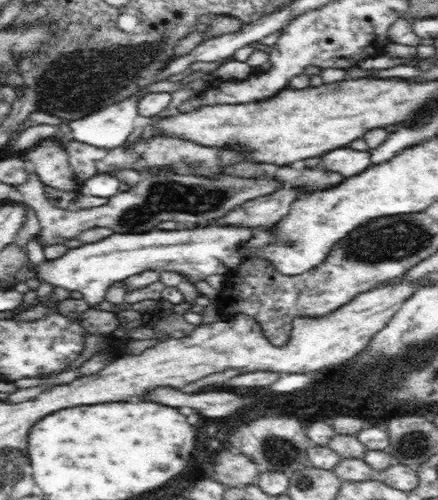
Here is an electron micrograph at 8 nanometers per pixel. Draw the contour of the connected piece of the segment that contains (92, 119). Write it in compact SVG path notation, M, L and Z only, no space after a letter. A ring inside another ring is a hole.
M139 92L132 94L138 96L132 100L122 100L102 112L94 112L82 120L72 120L70 128L74 132L74 140L106 150L122 146L140 123L136 118L139 116L138 102L143 96L139 96Z

